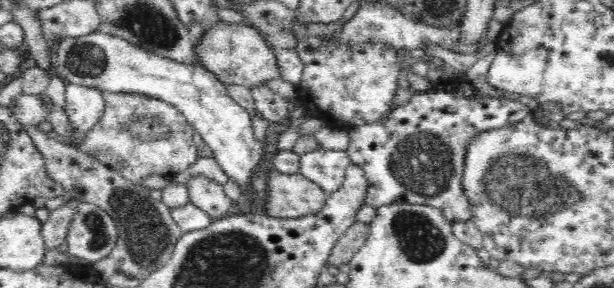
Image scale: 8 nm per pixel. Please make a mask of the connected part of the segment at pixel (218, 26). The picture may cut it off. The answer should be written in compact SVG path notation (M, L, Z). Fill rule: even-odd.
M218 21L204 28L204 32L194 42L196 62L217 74L226 84L250 85L264 84L272 77L278 77L274 53L264 43L264 39L250 26L241 22Z

